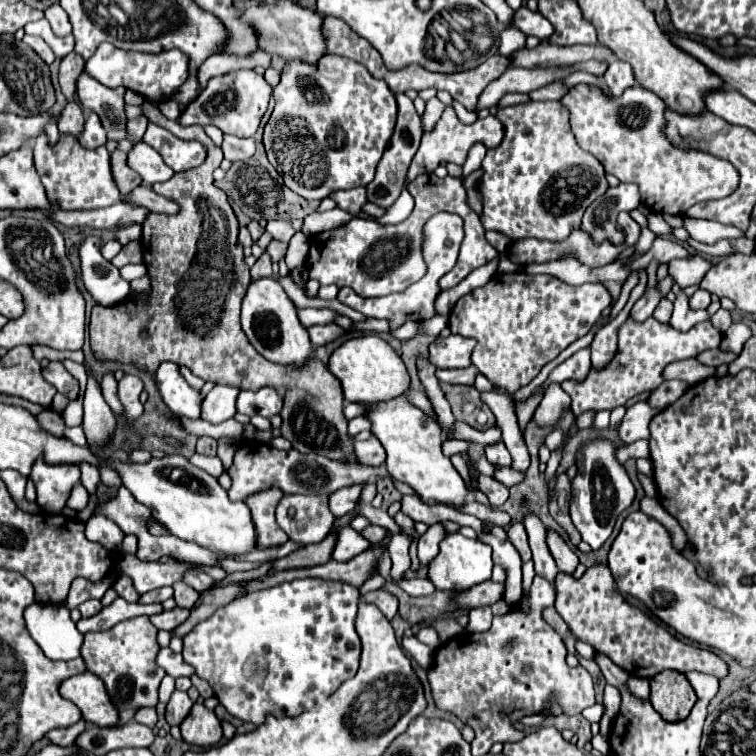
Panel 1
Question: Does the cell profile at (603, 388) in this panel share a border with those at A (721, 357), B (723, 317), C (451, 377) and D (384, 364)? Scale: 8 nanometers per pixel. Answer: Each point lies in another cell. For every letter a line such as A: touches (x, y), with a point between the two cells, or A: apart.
A: touches (707, 349)
B: touches (715, 327)
C: apart
D: apart

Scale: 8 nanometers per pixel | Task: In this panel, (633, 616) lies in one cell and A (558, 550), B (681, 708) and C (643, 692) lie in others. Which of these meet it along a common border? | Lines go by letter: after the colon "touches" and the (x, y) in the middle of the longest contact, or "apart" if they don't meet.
A: touches (565, 573)
B: touches (667, 669)
C: touches (639, 676)

